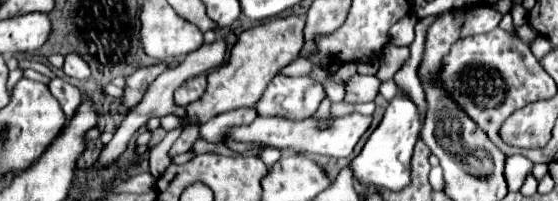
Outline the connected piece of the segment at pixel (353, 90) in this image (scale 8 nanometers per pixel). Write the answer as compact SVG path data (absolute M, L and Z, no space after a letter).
M356 74L345 85L347 89L347 95L345 95L345 101L349 103L361 103L361 101L373 101L375 95L379 93L379 85L381 81L377 79L375 75Z

